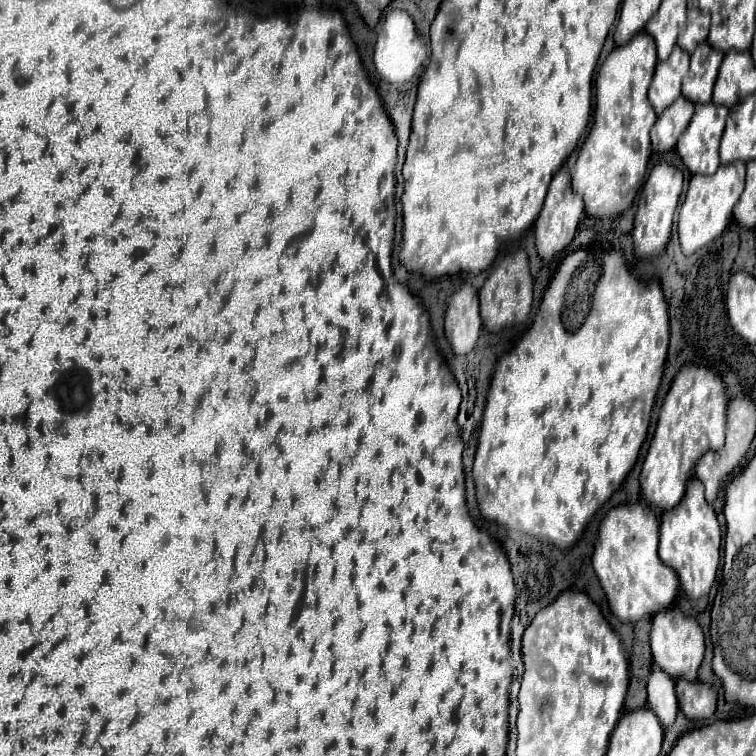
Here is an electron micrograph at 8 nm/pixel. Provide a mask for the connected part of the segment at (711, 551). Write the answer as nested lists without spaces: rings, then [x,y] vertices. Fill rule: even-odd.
[[[691,478],[691,482],[687,482],[683,502],[679,502],[675,510],[667,510],[667,514],[661,514],[659,558],[677,572],[681,590],[689,598],[697,600],[705,596],[715,582],[719,568],[719,548],[721,548],[721,530],[717,516],[703,496],[703,484],[697,478]]]

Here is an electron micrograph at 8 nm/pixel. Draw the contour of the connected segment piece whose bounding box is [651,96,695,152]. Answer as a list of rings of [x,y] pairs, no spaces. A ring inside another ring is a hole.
[[[679,96],[667,110],[657,118],[655,126],[651,128],[651,148],[655,152],[665,152],[677,144],[677,138],[687,128],[691,116],[693,116],[695,104],[691,104],[687,98]]]

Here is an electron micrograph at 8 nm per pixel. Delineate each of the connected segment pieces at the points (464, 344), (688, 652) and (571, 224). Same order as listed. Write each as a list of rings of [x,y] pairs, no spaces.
[[[463,284],[447,300],[445,336],[455,354],[467,354],[477,344],[481,332],[479,298],[471,284]]]
[[[669,606],[667,610],[655,614],[655,618],[651,620],[649,636],[651,636],[651,652],[655,664],[659,664],[671,678],[679,678],[679,676],[687,680],[697,678],[697,670],[705,652],[705,638],[701,626],[693,616],[687,618],[677,606]]]
[[[563,166],[555,178],[549,184],[549,192],[545,198],[545,204],[535,220],[535,238],[537,238],[537,252],[541,256],[541,260],[551,260],[555,254],[559,254],[575,236],[577,226],[583,218],[583,198],[579,194],[573,192],[571,188],[571,174],[567,170],[567,166]]]

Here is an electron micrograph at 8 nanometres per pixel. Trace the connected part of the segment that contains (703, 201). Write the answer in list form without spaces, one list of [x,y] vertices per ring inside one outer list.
[[[745,162],[719,166],[719,170],[713,176],[703,176],[703,174],[691,176],[685,200],[679,210],[679,240],[683,254],[687,256],[693,254],[707,242],[715,240],[725,230],[725,226],[731,220],[733,206],[743,192],[743,182],[745,182]]]

